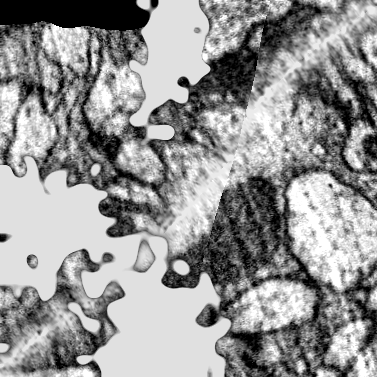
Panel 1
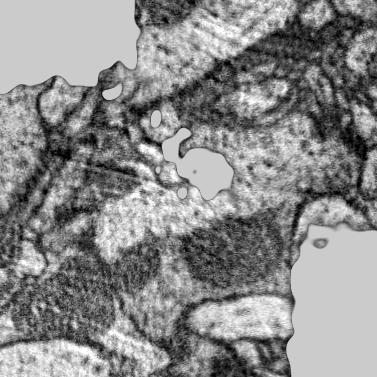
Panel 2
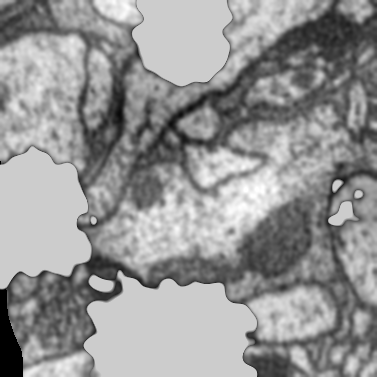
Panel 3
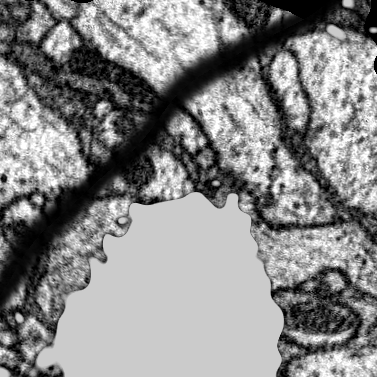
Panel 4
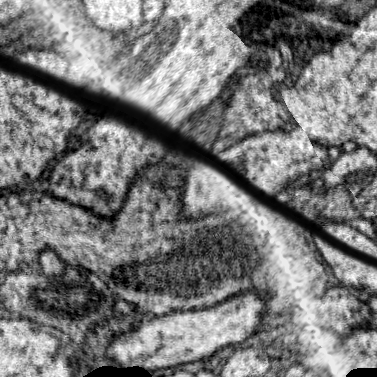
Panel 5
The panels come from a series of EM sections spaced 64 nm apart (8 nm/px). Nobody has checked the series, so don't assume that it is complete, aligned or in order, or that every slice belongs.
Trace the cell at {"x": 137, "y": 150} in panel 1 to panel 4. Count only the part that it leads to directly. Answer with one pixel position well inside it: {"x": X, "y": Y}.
{"x": 179, "y": 125}

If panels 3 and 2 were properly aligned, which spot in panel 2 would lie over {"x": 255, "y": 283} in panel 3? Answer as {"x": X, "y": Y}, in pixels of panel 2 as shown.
{"x": 203, "y": 286}

